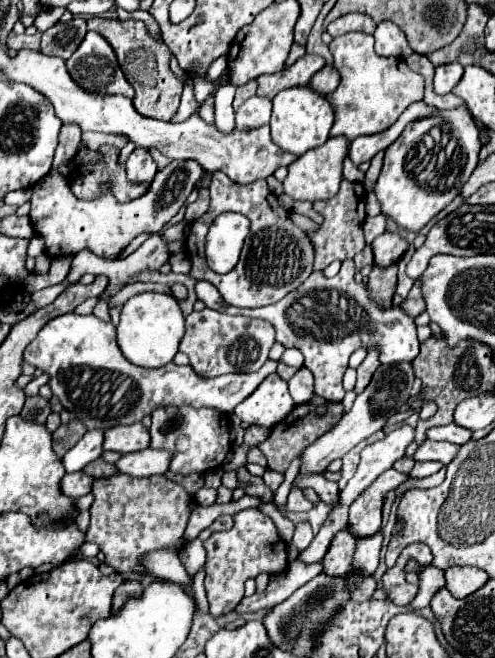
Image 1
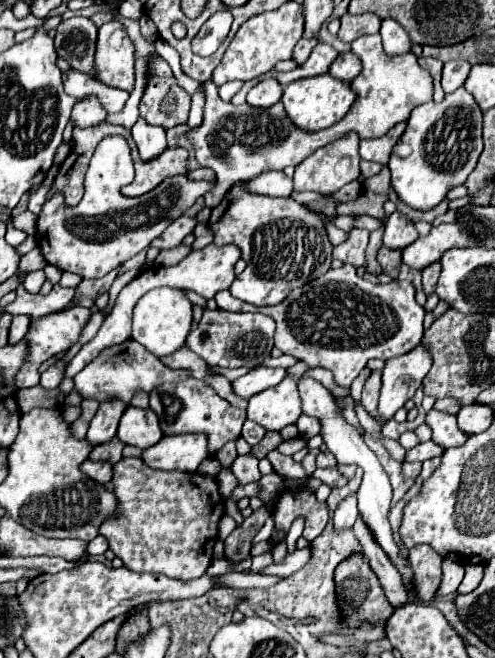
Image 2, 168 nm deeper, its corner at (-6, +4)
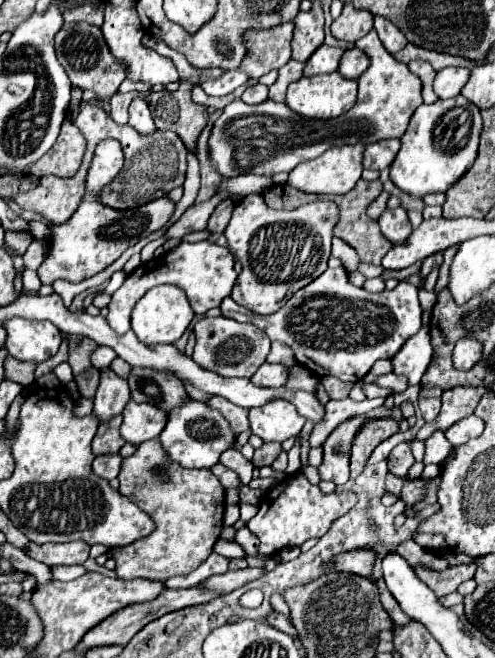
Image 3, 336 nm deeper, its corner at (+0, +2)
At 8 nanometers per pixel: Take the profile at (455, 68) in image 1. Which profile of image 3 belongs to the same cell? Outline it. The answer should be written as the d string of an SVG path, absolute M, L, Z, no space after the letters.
M444 67L438 71L434 79L434 93L440 99L452 99L460 95L462 87L470 79L470 69L468 67Z

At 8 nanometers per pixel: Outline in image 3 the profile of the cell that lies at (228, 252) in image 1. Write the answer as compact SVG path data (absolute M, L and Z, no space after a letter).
M182 241L176 249L164 253L164 255L160 255L160 257L148 261L148 263L142 263L136 271L132 271L126 277L122 287L118 291L114 291L114 295L112 295L106 319L116 333L130 331L130 313L132 313L134 305L138 303L138 299L148 289L162 285L162 283L170 283L170 285L184 289L194 313L198 317L204 317L204 313L208 309L220 307L222 299L232 293L234 281L236 281L234 259L232 259L232 253L226 247L220 247L220 245L210 243L210 241L200 241L200 243L184 243Z

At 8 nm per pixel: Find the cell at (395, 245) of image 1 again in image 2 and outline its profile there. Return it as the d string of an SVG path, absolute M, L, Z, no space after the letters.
M394 211L388 219L386 219L386 227L384 227L384 245L388 249L406 249L410 243L414 243L418 239L418 231L412 225L412 221L408 221L402 213Z

